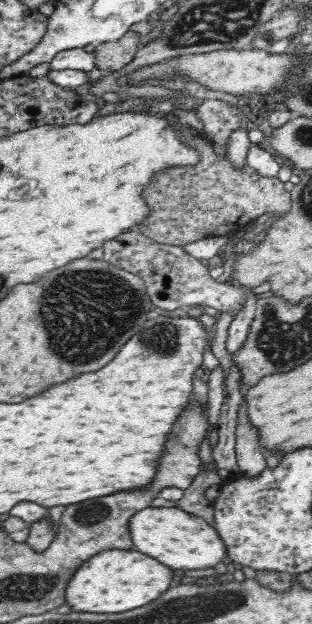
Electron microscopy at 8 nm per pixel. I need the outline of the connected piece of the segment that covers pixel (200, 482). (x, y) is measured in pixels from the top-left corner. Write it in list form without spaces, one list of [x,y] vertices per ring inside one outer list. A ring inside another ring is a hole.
[[[200,467],[200,474],[192,481],[190,487],[184,490],[184,497],[176,500],[176,508],[180,508],[186,513],[191,513],[210,522],[210,526],[214,523],[214,508],[213,502],[206,499],[204,491],[211,485],[218,484],[221,481],[217,475],[217,467],[210,468],[209,472]]]

